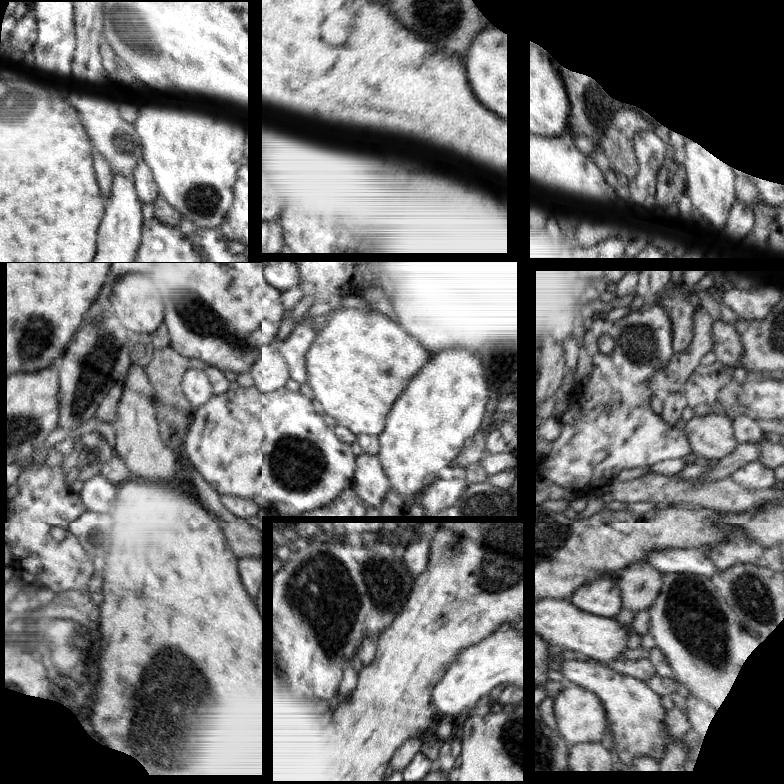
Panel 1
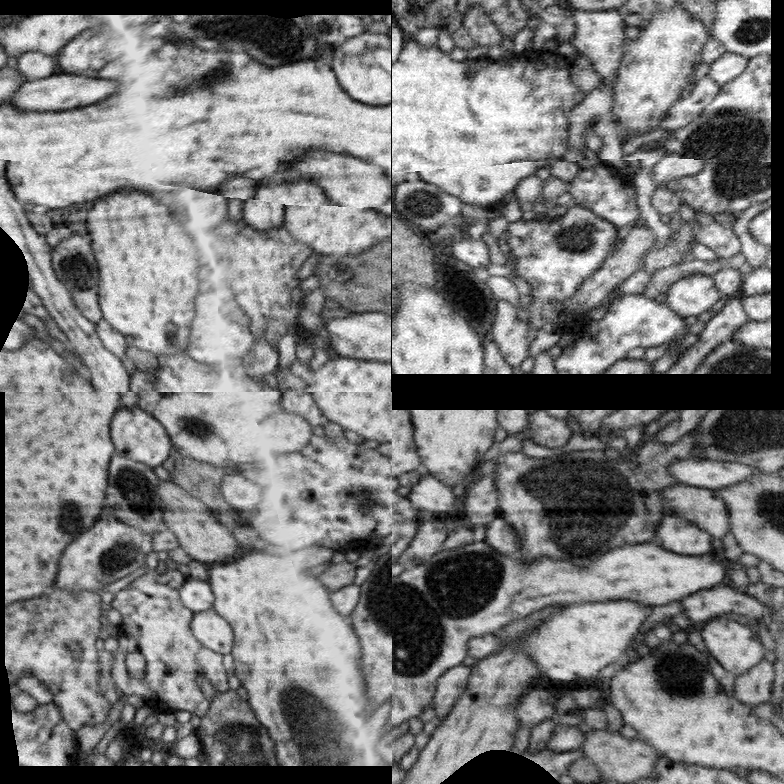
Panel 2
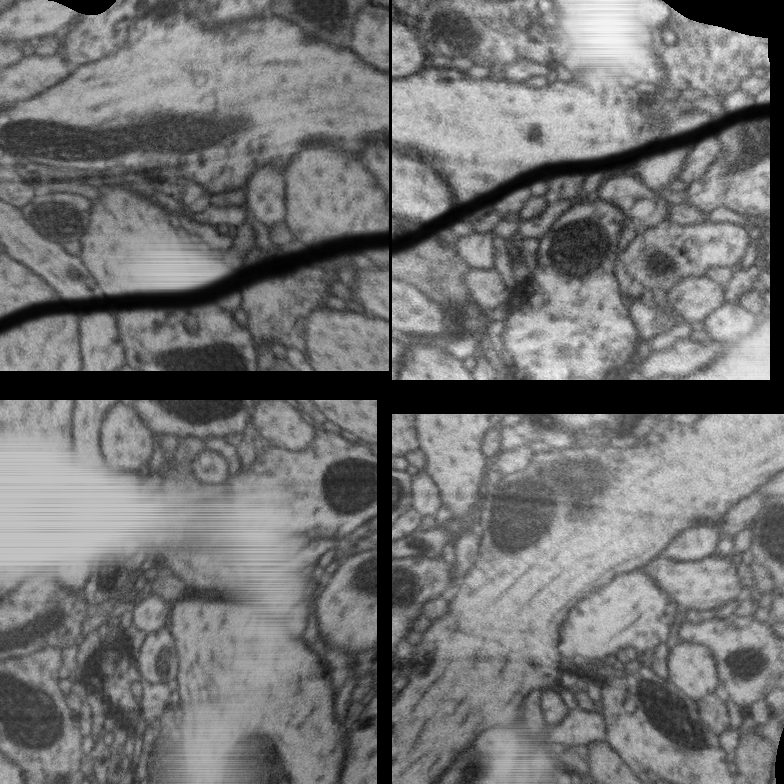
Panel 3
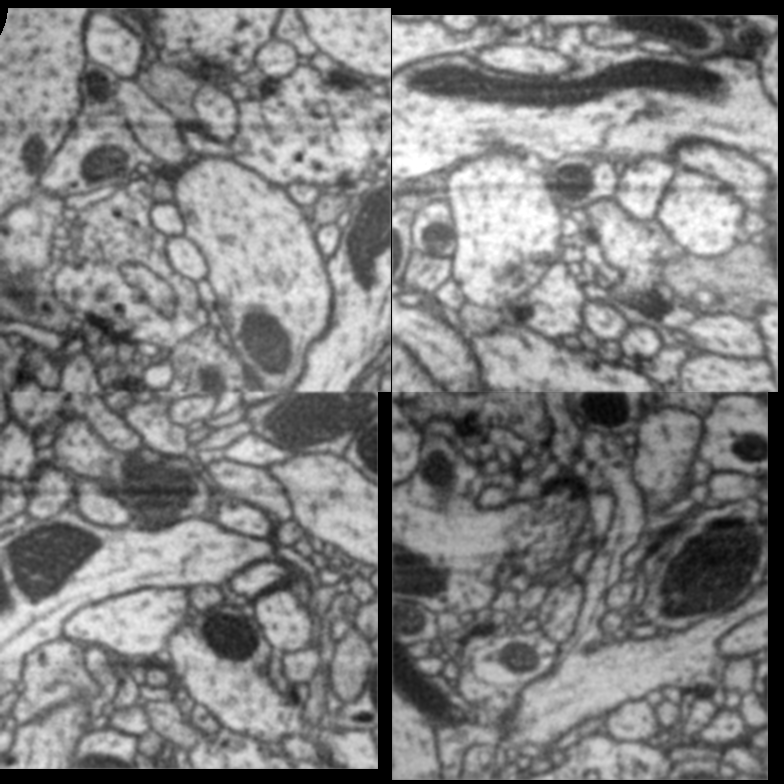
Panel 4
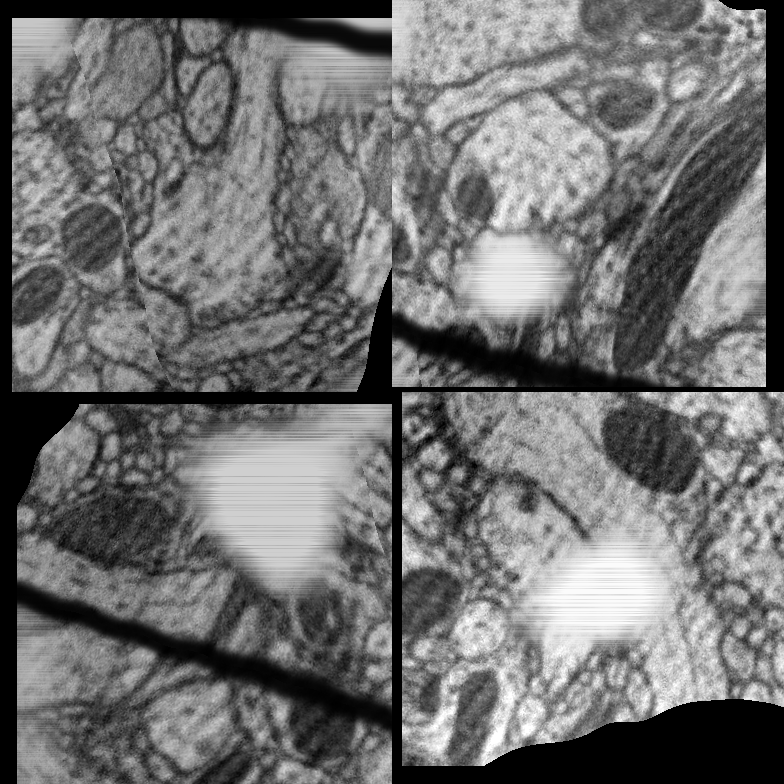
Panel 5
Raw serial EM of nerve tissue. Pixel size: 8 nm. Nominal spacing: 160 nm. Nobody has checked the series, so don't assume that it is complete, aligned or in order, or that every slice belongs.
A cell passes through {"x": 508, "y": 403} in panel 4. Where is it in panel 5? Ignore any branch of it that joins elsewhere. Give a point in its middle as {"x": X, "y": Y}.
{"x": 320, "y": 182}

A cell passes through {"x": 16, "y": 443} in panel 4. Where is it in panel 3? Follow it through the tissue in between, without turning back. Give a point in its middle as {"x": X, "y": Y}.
{"x": 426, "y": 498}

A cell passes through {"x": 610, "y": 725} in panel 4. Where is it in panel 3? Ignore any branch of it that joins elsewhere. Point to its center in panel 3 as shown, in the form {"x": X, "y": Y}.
{"x": 693, "y": 299}

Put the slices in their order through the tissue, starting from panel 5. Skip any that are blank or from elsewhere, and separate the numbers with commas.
5, 3, 1, 2, 4

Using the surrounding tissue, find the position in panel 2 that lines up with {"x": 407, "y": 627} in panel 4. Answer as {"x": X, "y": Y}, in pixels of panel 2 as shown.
{"x": 430, "y": 212}

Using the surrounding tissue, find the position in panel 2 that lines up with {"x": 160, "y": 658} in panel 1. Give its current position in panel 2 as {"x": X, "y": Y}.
{"x": 301, "y": 717}

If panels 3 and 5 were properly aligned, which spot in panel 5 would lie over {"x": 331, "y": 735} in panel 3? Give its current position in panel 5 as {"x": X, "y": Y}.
{"x": 37, "y": 685}

